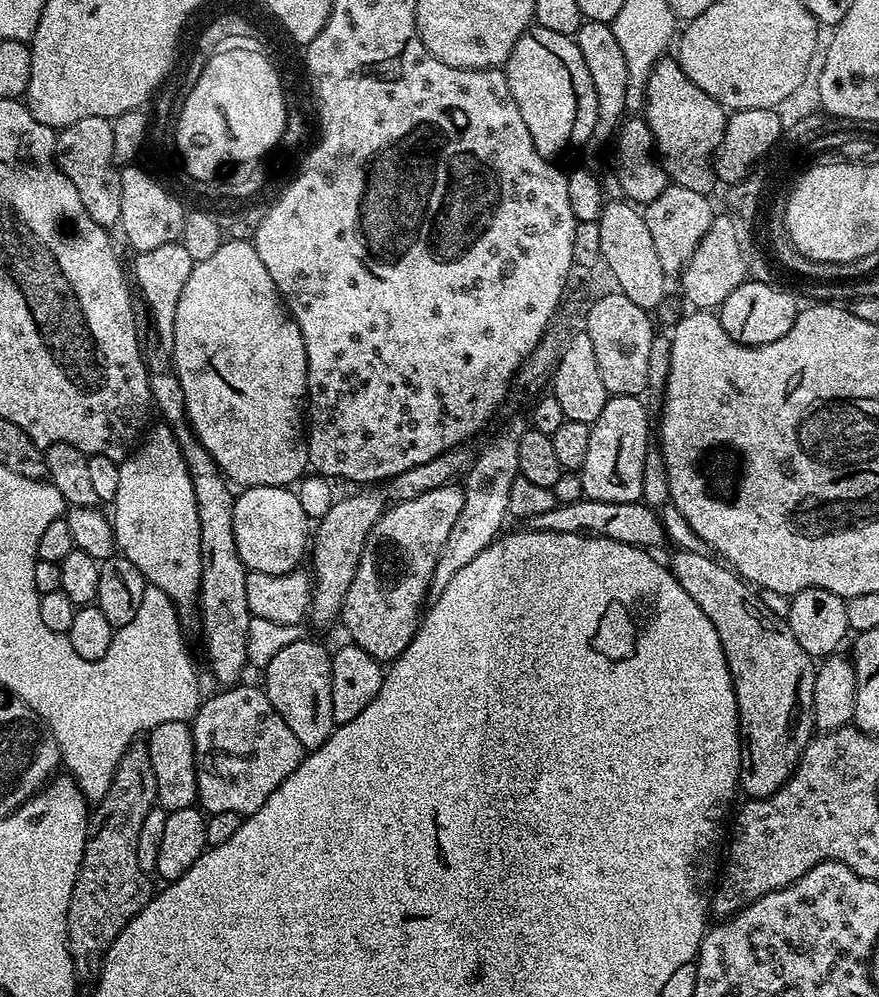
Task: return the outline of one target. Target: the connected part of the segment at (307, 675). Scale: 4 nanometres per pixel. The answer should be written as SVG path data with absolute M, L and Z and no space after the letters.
M301 638L282 646L270 662L263 665L264 681L262 687L270 698L274 710L282 714L282 722L290 726L294 738L306 750L322 746L330 738L334 727L332 718L332 652L324 649L316 640Z

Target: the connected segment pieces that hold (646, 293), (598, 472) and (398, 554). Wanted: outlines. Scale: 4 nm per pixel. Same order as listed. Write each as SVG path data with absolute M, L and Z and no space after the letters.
M609 199L597 221L601 235L602 262L614 276L617 289L624 296L649 312L655 311L664 300L668 277L662 270L658 250L654 247L643 213L629 201Z
M609 396L602 414L590 430L590 450L579 474L582 490L589 500L598 502L634 502L642 497L642 470L650 451L648 412L639 396Z
M459 483L443 484L438 486L438 490L418 494L418 498L401 500L385 507L378 522L374 522L366 538L366 546L362 546L358 570L354 570L354 582L350 582L350 590L346 590L339 619L344 620L344 628L348 631L347 639L366 650L366 654L370 654L375 660L394 661L404 653L406 646L410 646L422 619L422 609L426 604L430 578L434 574L438 554L442 554L442 546L446 546L450 529L454 527L458 513L462 511L463 497L464 489Z

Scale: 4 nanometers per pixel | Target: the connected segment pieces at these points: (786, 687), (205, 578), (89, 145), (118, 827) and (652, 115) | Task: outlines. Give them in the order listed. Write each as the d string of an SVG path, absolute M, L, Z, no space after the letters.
M683 550L673 553L670 567L674 578L678 578L678 586L682 586L682 590L694 598L702 614L706 614L714 630L718 630L718 642L722 642L728 673L732 675L742 741L739 791L748 798L773 796L788 781L796 763L800 761L800 755L814 735L812 703L817 665L813 657L808 656L802 646L798 646L798 638L794 638L787 619L769 610L762 602L759 591L747 580L737 576L727 564L711 555L703 556Z
M160 372L151 377L152 403L155 411L160 411L159 419L171 427L180 443L182 458L188 467L188 473L194 486L194 502L198 506L198 526L200 527L200 553L202 554L202 578L200 579L200 594L198 597L198 609L200 608L200 628L204 631L204 646L208 650L208 668L212 671L214 679L220 686L232 686L241 679L244 667L248 664L248 644L252 634L252 622L254 617L250 614L250 606L246 598L246 578L249 569L245 568L242 558L238 554L238 546L234 542L234 518L232 517L233 489L229 481L221 472L214 458L197 440L195 432L187 423L184 410L184 395L182 386L174 374L168 376Z
M78 118L70 126L56 132L56 164L74 182L86 214L94 218L103 228L115 229L122 214L122 182L120 168L114 163L114 130L111 120L102 118Z
M137 742L128 747L122 762L118 762L112 775L112 789L95 805L94 816L100 819L100 825L91 829L70 898L68 952L81 977L99 973L104 953L114 938L154 895L152 880L138 866L135 850L142 822L156 805L154 766L150 766L148 746Z
M661 58L654 65L645 88L642 119L652 132L653 145L662 157L668 179L686 190L711 193L712 184L717 183L716 154L724 137L729 113L710 94L706 94L682 70L679 59Z

